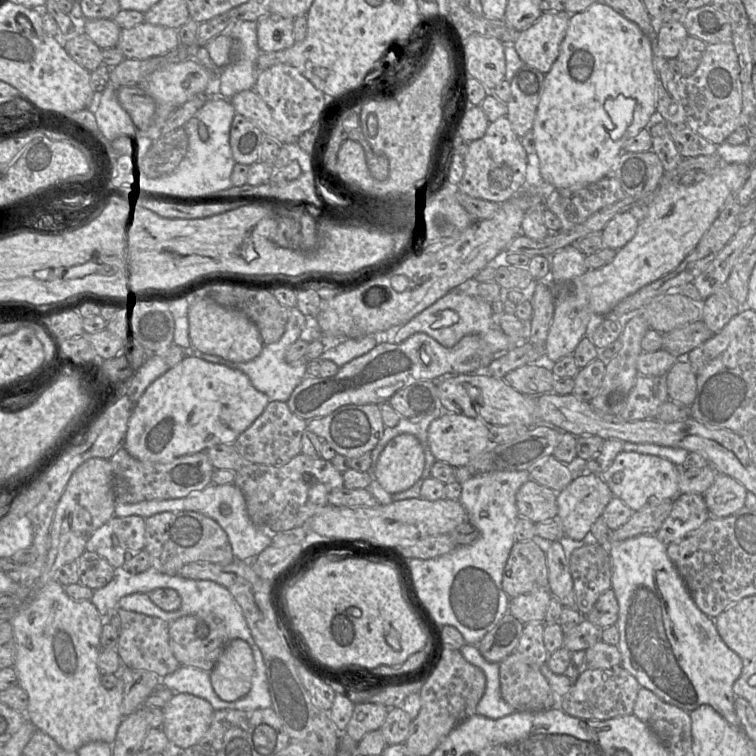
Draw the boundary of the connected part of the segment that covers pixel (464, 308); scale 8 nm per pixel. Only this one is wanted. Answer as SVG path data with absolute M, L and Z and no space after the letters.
M450 291L434 304L417 314L407 323L397 328L394 335L389 337L389 343L401 343L415 333L425 333L445 347L455 346L464 336L478 334L494 351L495 355L506 352L512 346L507 335L493 320L491 303L472 296Z

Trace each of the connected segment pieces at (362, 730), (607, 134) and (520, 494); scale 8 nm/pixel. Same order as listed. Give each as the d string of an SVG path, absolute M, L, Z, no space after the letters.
M378 703L355 704L353 714L342 733L353 741L359 742L365 734L380 729L388 714L389 708Z
M602 2L593 3L583 12L571 14L565 37L560 45L559 55L550 71L545 74L544 90L532 126L532 132L536 141L535 153L539 158L541 176L545 182L555 188L588 185L607 177L617 161L617 157L623 152L626 141L635 137L641 130L645 129L656 111L656 75L653 69L652 40L643 33L637 24Z
M534 481L524 483L516 493L520 517L533 523L557 519L557 492Z

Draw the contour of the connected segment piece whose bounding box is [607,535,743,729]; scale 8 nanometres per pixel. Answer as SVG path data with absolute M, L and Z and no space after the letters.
M639 535L623 541L614 542L607 546L612 563L611 589L613 590L619 605L618 620L616 626L619 631L617 647L621 654L620 665L636 678L642 688L647 688L656 694L664 702L674 705L686 712L691 712L702 704L713 707L730 725L740 729L740 722L735 713L733 684L740 676L743 663L741 658L731 650L720 637L714 619L704 614L695 604L683 579L669 559L666 546L656 535Z

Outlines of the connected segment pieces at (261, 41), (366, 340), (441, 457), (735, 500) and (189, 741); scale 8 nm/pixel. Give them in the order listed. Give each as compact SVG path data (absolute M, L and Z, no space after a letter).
M268 14L257 21L257 43L260 51L273 52L292 46L294 19Z
M373 336L361 338L326 338L326 350L318 358L330 360L342 367L354 358L360 357L372 350L377 342Z
M443 413L428 429L428 447L436 461L446 462L453 467L467 465L491 447L489 425L480 419L455 413Z
M718 474L712 485L702 494L710 517L724 518L745 507L748 491L724 474Z
M175 693L162 707L162 729L172 747L186 749L199 742L208 731L215 709L205 699Z

